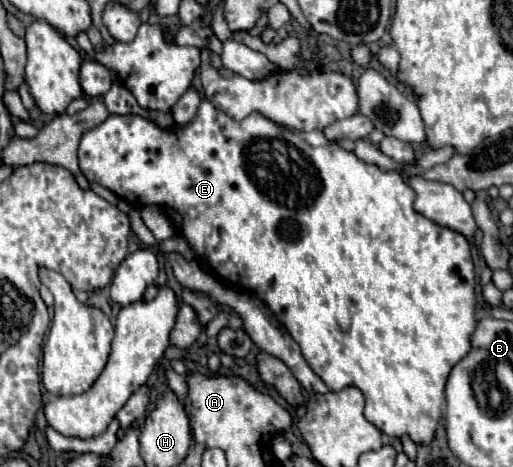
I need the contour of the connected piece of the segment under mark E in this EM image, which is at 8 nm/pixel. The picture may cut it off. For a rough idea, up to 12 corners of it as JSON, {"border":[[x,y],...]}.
{"border":[[205,97],[79,167],[159,205],[331,391],[431,441],[467,239],[319,129]]}

